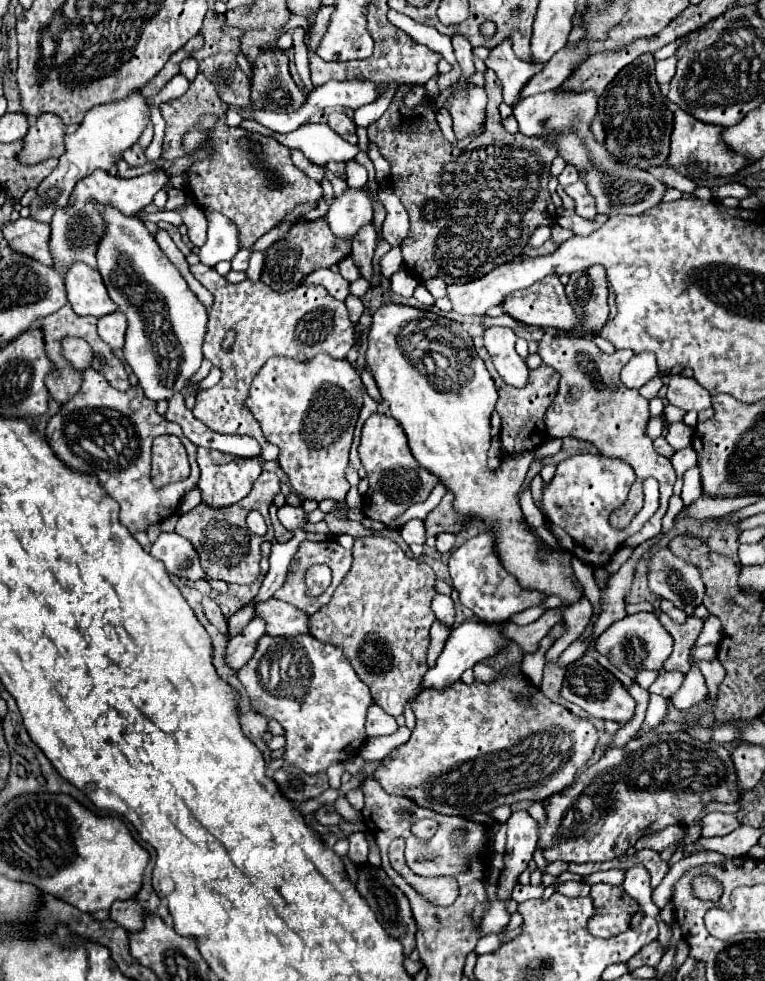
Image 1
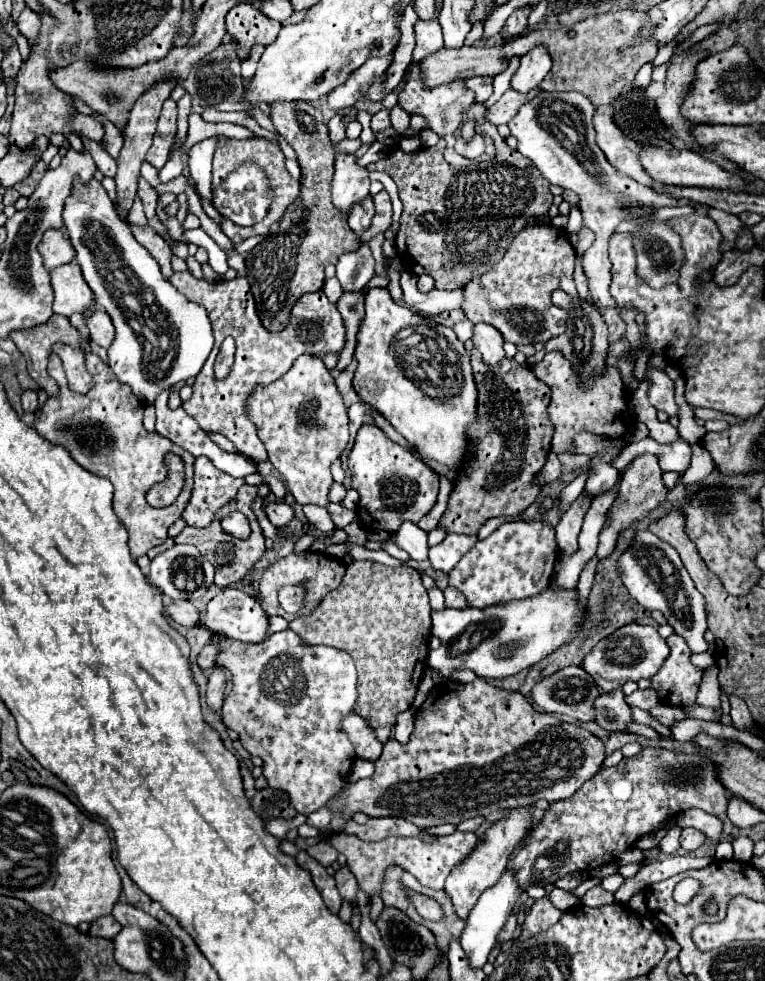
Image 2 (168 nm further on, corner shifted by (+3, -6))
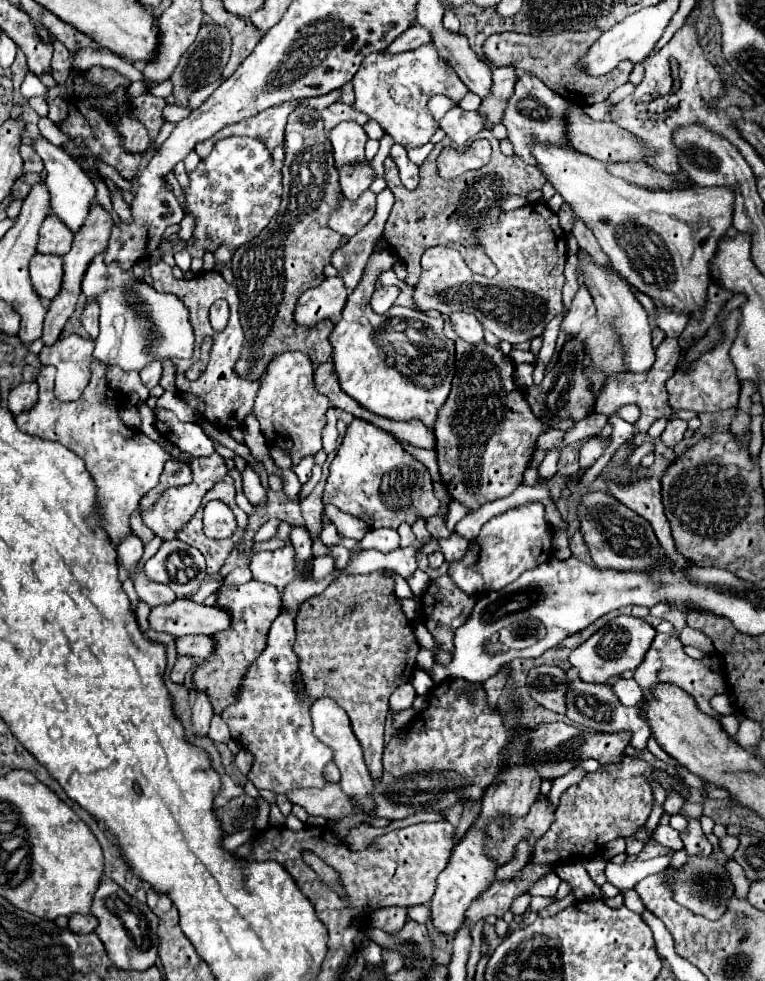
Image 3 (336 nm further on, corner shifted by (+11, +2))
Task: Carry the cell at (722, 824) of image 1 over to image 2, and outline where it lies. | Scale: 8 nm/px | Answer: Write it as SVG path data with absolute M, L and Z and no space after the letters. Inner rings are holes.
M684 828L680 834L680 846L686 852L694 852L696 848L700 848L704 844L704 840L706 840L706 836L696 828Z

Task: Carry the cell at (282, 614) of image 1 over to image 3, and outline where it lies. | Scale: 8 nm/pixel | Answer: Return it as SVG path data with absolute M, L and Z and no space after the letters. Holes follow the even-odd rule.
M190 598L174 600L168 606L152 608L150 628L174 636L186 634L216 634L230 628L230 612L222 606L198 604Z

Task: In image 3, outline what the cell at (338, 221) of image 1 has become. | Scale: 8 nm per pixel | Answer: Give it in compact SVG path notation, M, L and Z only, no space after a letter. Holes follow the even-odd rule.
M342 122L328 134L328 140L332 142L334 160L336 160L338 170L346 164L364 164L366 162L364 144L368 136L360 124Z

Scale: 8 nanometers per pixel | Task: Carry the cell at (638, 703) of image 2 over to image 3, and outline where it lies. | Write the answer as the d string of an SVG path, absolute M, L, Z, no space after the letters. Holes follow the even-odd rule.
M626 678L618 680L618 682L614 684L614 692L616 692L616 696L620 698L620 702L622 702L624 706L634 706L634 704L642 702L642 698L644 698L642 688L636 684L634 678L630 678L630 680L626 680Z

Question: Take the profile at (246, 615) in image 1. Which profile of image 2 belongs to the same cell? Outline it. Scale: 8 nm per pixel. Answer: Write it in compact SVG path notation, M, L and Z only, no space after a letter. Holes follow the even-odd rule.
M206 644L202 650L200 650L200 654L198 654L198 666L202 668L202 670L208 670L208 668L212 668L214 666L214 660L216 660L216 652L218 652L218 644Z

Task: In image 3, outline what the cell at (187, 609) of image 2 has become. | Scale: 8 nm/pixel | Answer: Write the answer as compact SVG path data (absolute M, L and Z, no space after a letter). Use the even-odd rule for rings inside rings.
M142 568L136 570L134 586L136 586L140 600L144 600L150 608L162 606L162 604L172 604L176 600L176 594L166 584L156 584L156 582L146 580L146 576L142 574Z

